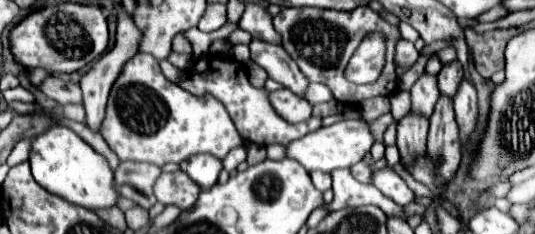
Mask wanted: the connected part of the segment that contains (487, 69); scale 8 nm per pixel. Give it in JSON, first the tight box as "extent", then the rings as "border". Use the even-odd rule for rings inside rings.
{"extent":[464,27,518,79],"border":[[[472,27],[464,29],[476,69],[484,79],[490,79],[496,71],[504,69],[504,47],[518,33],[518,29],[496,29],[486,33],[476,33]]]}

